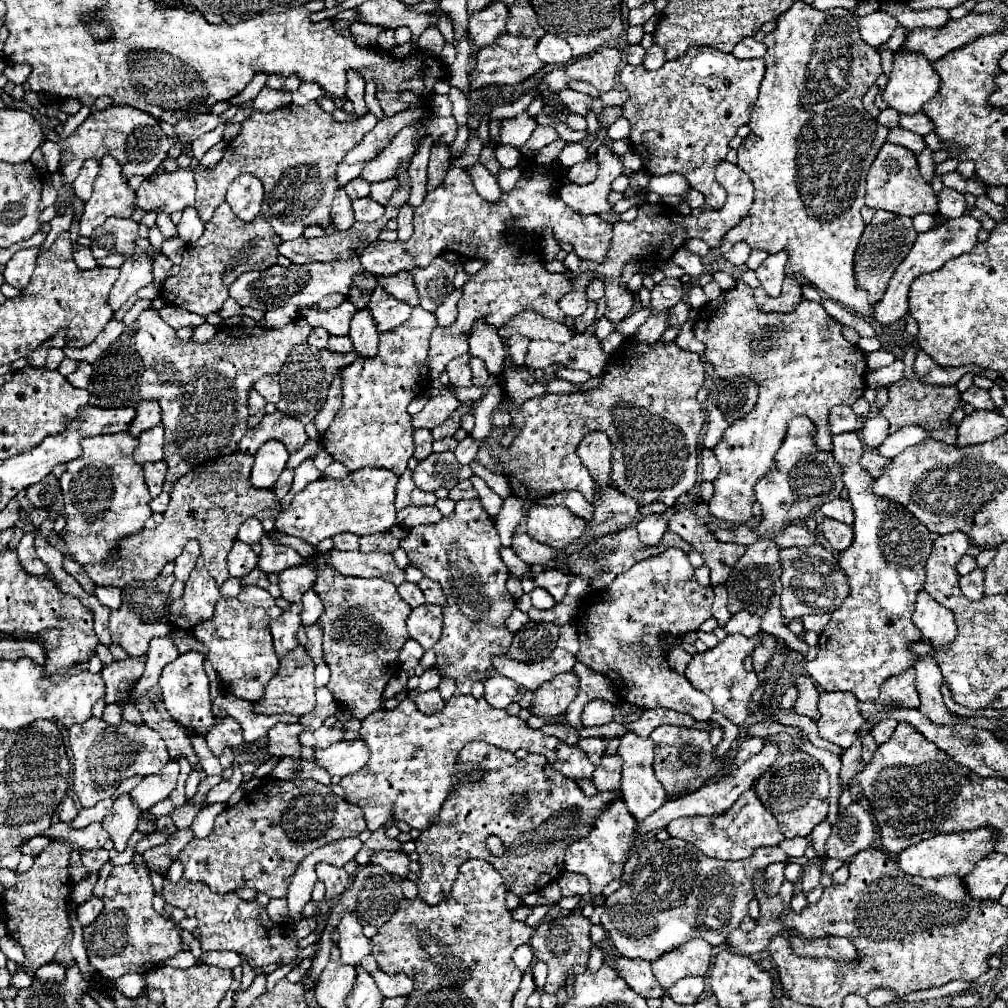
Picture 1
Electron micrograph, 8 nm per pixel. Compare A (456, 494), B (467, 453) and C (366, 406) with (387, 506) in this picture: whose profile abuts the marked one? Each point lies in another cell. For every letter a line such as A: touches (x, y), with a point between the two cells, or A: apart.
A: apart
B: apart
C: touches (376, 467)

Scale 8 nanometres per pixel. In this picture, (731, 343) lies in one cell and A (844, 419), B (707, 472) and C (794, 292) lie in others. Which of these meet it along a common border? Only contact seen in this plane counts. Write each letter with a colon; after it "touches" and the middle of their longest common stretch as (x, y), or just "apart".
A: touches (829, 414)
B: touches (718, 462)
C: touches (773, 311)

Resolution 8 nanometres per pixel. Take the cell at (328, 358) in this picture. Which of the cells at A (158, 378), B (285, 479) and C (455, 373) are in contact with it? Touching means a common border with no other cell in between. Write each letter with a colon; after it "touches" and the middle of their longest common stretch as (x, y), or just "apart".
A: touches (288, 355)
B: apart
C: apart

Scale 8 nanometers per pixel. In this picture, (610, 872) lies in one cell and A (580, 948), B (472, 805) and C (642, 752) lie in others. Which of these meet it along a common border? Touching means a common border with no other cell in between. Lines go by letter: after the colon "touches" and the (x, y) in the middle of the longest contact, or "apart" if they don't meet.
A: apart
B: touches (588, 833)
C: touches (627, 809)

